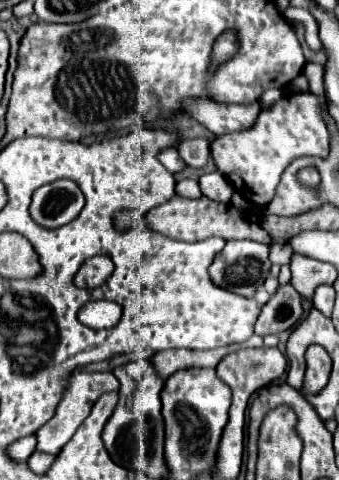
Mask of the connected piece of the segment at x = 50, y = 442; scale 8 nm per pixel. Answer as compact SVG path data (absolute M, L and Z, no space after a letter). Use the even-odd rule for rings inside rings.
M75 372L69 378L69 388L63 394L63 400L57 406L55 416L51 418L51 422L47 422L43 428L37 430L37 450L45 452L45 454L59 454L59 450L69 442L69 438L75 434L75 430L79 428L79 424L89 416L91 406L95 404L95 400L103 394L103 392L111 392L117 390L119 382L111 372ZM93 384L99 384L99 388L93 388Z

